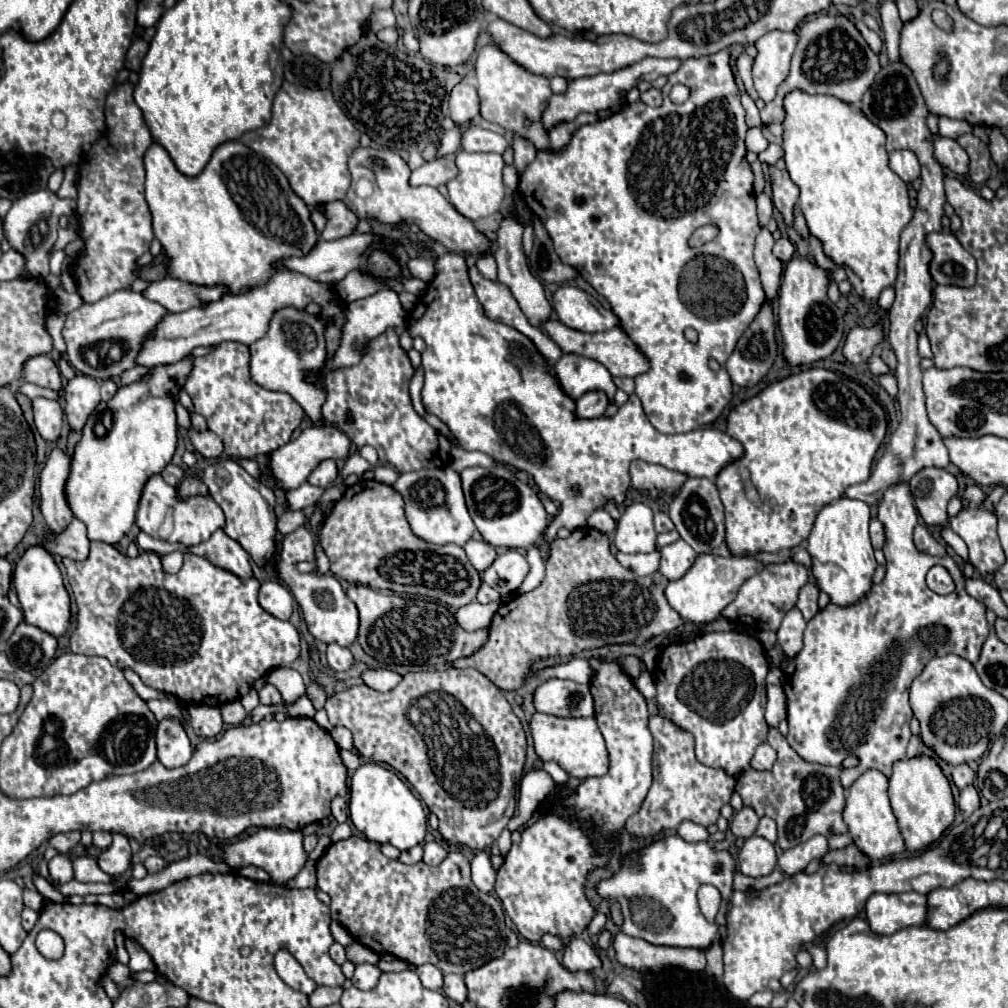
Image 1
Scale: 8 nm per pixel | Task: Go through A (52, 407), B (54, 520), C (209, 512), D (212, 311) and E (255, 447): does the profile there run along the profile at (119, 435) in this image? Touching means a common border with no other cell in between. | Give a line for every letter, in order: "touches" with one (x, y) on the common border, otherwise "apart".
A: apart
B: touches (64, 489)
C: touches (141, 494)
D: touches (171, 363)
E: touches (189, 373)

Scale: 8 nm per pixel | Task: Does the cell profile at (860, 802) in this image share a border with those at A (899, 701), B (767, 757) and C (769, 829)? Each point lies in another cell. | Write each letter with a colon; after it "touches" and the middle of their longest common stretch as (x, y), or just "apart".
A: touches (865, 771)
B: apart
C: apart

